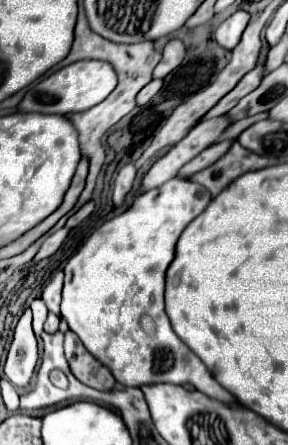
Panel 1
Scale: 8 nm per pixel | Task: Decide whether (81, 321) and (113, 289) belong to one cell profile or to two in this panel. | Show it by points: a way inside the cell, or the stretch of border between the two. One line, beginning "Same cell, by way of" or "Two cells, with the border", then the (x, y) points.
Same cell, by way of (94, 301)

